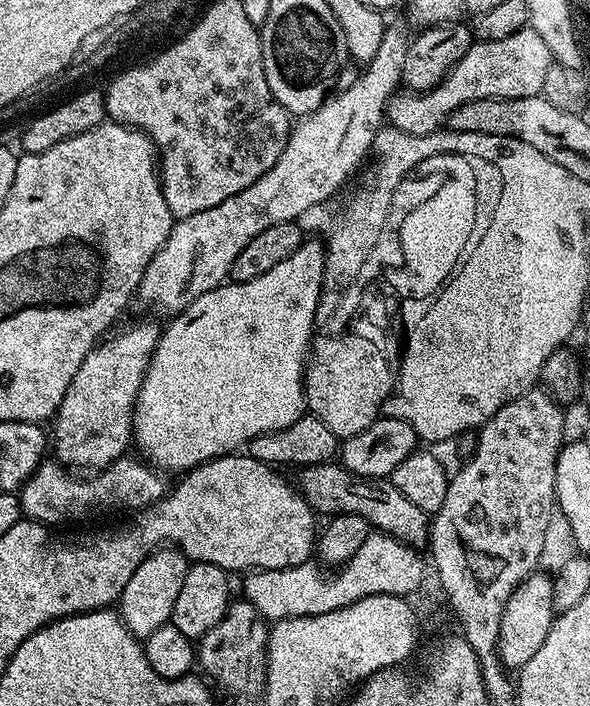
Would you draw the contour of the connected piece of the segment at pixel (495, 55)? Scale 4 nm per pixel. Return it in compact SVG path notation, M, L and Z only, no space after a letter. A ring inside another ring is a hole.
M531 27L523 28L510 38L501 40L482 40L473 43L472 49L464 56L447 78L437 88L431 88L428 92L409 92L407 90L397 91L388 101L386 109L386 120L391 127L410 134L427 138L439 124L447 121L448 115L459 104L474 102L482 98L498 98L509 100L510 98L522 98L529 95L528 80L520 76L533 68L533 89L540 90L544 86L544 72L553 67L552 52L538 38L538 34Z

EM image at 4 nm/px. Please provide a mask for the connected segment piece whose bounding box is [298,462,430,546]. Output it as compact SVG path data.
M329 462L327 464L315 464L309 468L299 469L300 484L298 483L298 491L307 504L312 507L313 513L319 514L324 518L333 516L341 516L342 514L358 514L362 518L366 518L366 522L377 533L392 536L395 540L403 540L411 542L413 545L427 545L430 540L430 516L429 513L418 510L418 506L414 506L414 502L409 502L403 495L402 490L398 490L398 486L394 486L391 479L373 478L370 476L359 476L354 474L348 468L339 462Z

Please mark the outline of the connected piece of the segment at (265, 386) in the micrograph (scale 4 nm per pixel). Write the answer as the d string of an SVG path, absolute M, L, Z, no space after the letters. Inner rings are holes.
M316 238L305 239L304 243L290 254L274 270L266 270L266 274L258 274L258 278L249 280L237 280L225 282L220 287L194 298L190 306L186 306L180 312L171 317L168 325L163 325L160 333L160 341L156 343L154 354L148 363L148 369L144 372L142 386L138 390L136 406L132 413L132 435L135 447L140 447L143 459L157 470L165 473L176 472L183 474L191 468L197 468L205 464L207 460L217 460L219 456L226 456L243 449L258 434L282 430L294 422L298 422L300 416L305 415L306 405L304 403L304 365L306 357L313 343L314 329L316 328L316 307L320 304L320 291L324 285L324 248L321 241Z

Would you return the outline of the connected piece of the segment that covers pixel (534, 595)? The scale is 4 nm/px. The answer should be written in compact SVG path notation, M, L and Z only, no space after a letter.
M543 570L531 572L506 598L506 606L502 610L502 622L498 626L498 642L496 649L500 661L509 670L519 670L534 658L534 654L546 642L546 634L550 634L550 626L558 613L554 606L554 586L552 576Z

